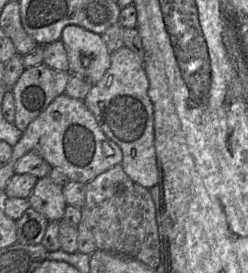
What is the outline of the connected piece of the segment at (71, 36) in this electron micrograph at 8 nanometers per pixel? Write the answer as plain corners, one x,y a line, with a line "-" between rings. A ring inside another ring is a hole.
67,25
60,40
67,52
68,71
90,84
97,83
111,64
111,52
102,36
77,25

